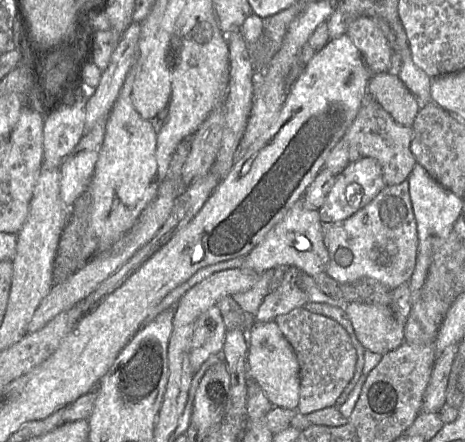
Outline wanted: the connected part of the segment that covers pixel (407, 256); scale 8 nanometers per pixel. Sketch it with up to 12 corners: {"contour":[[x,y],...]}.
{"contour":[[408,179],[323,225],[326,273],[409,282],[419,238]]}

